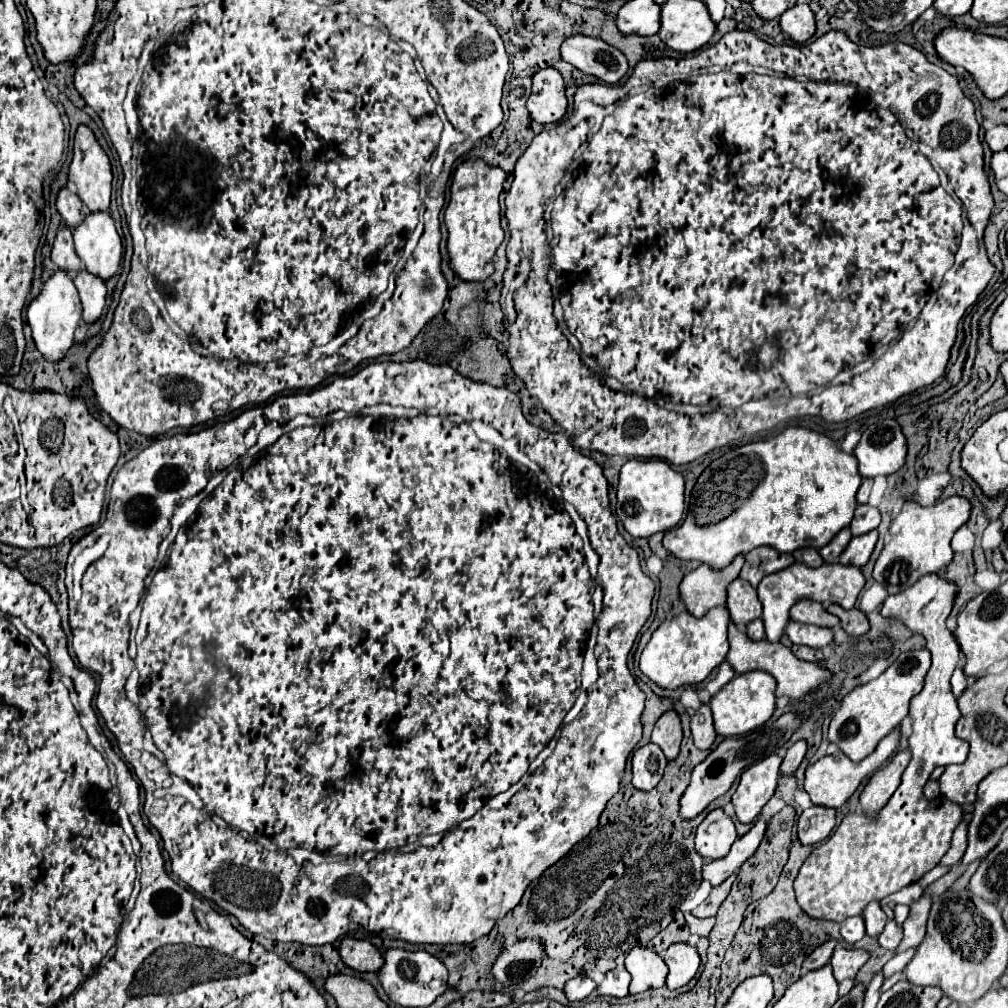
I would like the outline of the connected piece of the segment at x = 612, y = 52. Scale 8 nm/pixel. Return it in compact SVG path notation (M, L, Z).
M571 36L561 46L561 56L565 62L573 64L585 74L599 78L605 84L617 84L627 76L629 64L623 52L609 46L599 38Z

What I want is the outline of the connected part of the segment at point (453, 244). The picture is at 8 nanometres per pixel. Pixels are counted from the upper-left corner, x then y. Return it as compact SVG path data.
M469 158L461 162L451 180L451 200L445 208L445 226L449 232L447 250L449 250L449 266L465 282L483 282L487 280L493 268L493 256L503 242L501 228L501 206L499 194L503 190L505 172L497 166L489 166L479 158Z

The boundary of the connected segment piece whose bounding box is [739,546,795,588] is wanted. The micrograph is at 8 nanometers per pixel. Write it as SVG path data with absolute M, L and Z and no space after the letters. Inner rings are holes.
M755 548L753 552L745 554L745 566L739 574L739 578L747 580L753 588L757 588L757 584L761 582L763 576L779 572L787 566L791 566L795 562L795 558L791 554L781 554L775 548Z

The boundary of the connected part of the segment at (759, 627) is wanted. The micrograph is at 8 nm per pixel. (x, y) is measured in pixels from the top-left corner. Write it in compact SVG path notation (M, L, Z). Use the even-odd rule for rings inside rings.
M757 618L747 626L747 636L751 640L763 640L765 638L765 628L763 628L763 620Z

